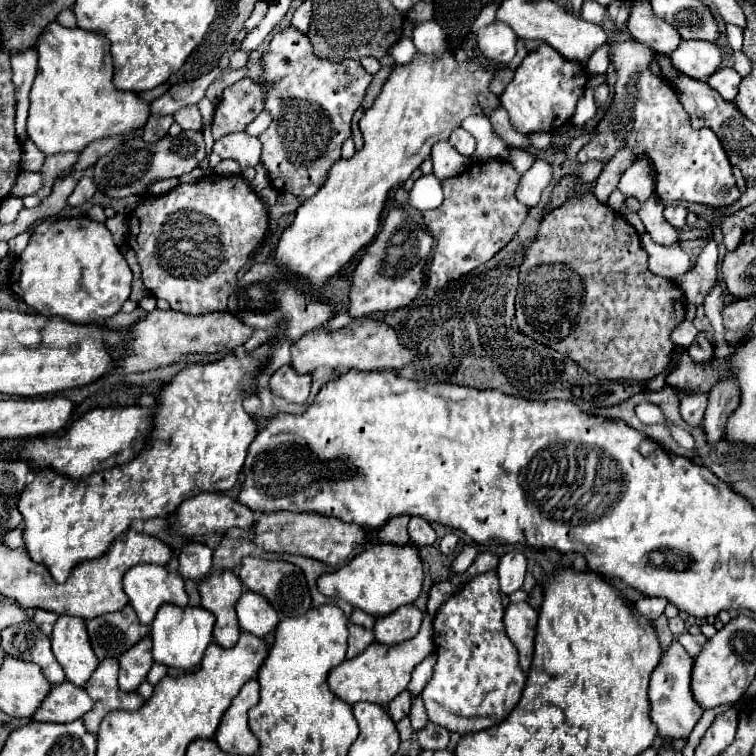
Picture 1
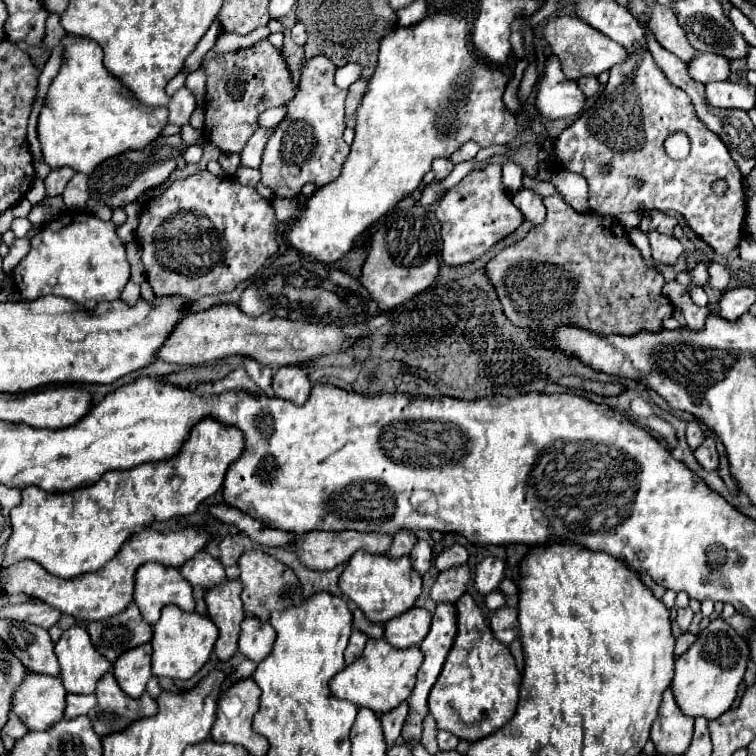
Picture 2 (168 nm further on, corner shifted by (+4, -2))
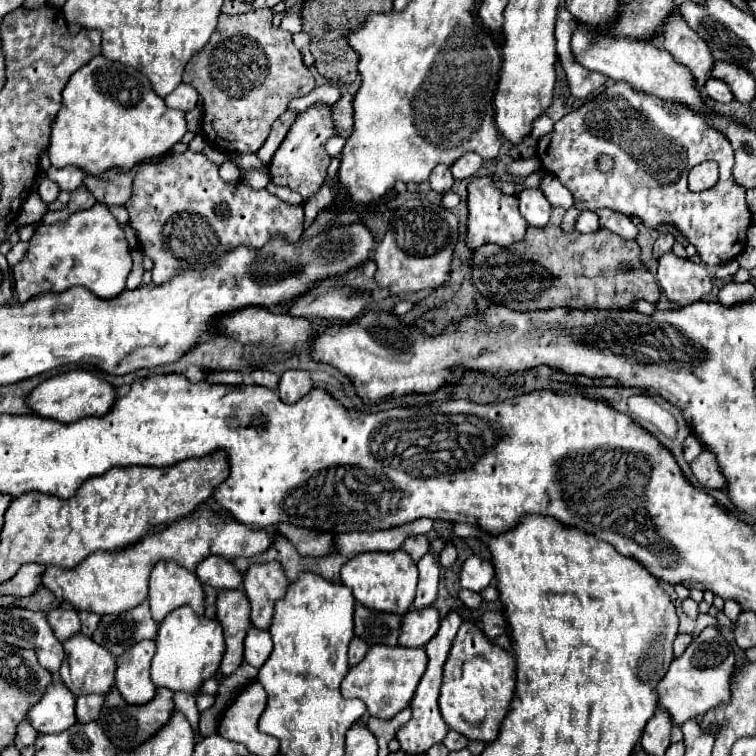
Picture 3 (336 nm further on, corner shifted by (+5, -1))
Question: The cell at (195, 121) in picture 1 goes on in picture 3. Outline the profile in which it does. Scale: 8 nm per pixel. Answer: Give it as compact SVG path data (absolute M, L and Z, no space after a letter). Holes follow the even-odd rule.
M181 83L173 93L169 93L165 97L165 105L167 107L173 107L173 109L179 109L179 111L191 111L197 103L197 91L191 87L191 85L185 85Z

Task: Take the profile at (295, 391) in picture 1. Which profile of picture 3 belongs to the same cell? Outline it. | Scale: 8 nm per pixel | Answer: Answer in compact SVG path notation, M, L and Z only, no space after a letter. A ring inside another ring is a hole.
M285 371L279 379L277 393L285 403L295 403L303 399L313 389L309 371Z

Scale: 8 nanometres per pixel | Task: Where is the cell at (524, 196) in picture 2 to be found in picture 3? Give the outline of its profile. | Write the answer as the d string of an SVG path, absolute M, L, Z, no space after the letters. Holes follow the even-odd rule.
M523 189L519 195L519 211L531 227L545 227L549 221L551 203L539 189Z

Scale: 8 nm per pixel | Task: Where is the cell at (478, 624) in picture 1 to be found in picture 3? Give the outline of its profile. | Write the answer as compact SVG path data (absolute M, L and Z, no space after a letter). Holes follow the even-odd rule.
M465 621L457 631L455 643L443 669L438 700L443 721L449 729L463 733L467 739L477 739L485 743L495 741L495 737L499 735L499 727L509 711L515 683L515 659L505 649L489 641L477 625Z

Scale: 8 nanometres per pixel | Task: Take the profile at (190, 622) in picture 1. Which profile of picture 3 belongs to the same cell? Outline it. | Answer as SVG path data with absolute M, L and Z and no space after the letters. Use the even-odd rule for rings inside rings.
M185 605L171 611L163 619L155 637L155 645L157 651L151 661L153 683L157 687L167 687L171 691L187 691L187 693L193 693L205 679L217 673L225 651L221 625L215 619L205 619L195 615L193 609Z

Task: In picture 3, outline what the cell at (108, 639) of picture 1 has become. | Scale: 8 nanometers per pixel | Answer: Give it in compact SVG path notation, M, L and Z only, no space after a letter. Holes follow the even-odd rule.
M145 599L141 605L119 613L119 615L103 615L99 627L93 633L95 643L105 647L113 657L119 657L131 645L143 639L155 639L157 623L151 617L149 601Z

